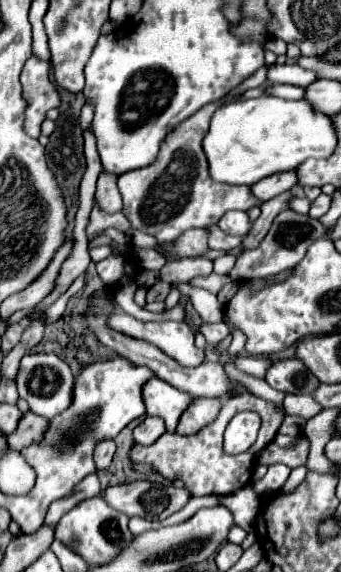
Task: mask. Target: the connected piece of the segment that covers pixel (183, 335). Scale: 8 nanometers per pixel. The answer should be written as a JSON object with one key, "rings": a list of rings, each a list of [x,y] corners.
{"rings":[[[121,315],[121,317],[111,317],[109,325],[119,333],[153,343],[163,353],[179,361],[183,367],[197,367],[205,359],[205,351],[195,345],[195,335],[183,321],[143,323],[131,315]]]}

